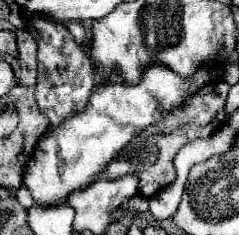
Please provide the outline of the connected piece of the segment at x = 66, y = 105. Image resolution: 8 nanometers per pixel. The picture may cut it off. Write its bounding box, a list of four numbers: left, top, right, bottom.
[27,17,93,127]

